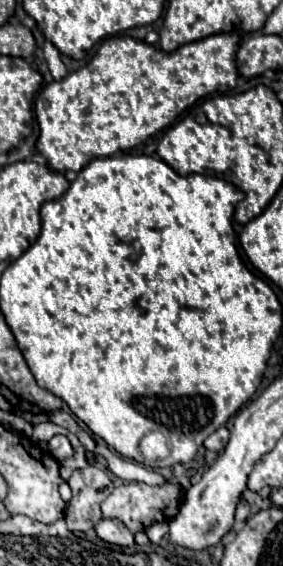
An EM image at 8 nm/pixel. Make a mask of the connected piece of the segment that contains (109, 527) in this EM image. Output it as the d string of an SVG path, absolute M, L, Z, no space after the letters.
M102 519L96 527L96 533L102 541L118 547L134 547L134 535L126 529L124 523L118 523L118 519Z

